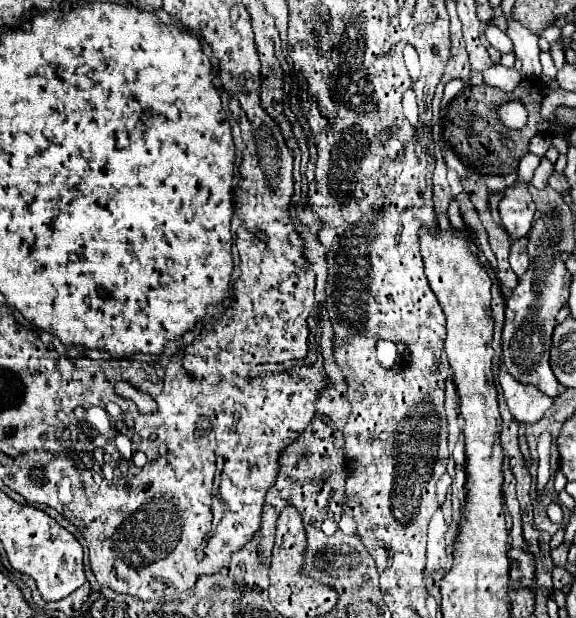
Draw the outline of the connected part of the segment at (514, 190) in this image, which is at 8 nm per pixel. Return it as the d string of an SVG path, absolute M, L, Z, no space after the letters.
M513 184L505 190L503 200L499 202L499 214L511 240L529 234L535 218L535 202L525 184Z

